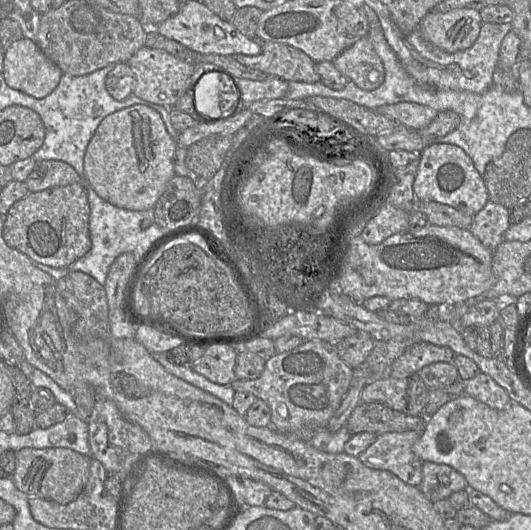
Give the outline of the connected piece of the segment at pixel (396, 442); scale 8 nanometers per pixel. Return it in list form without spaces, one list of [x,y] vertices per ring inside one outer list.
[[[421,431],[388,432],[377,435],[375,442],[370,445],[358,458],[368,468],[386,470],[396,475],[403,482],[418,487],[422,482],[422,461],[414,454],[413,445],[421,436]]]

